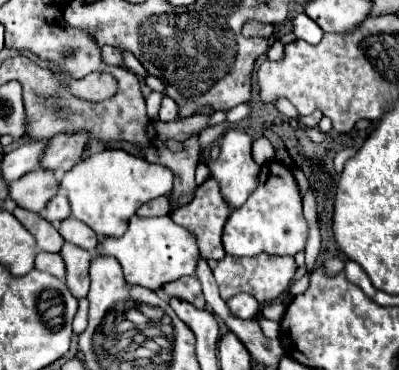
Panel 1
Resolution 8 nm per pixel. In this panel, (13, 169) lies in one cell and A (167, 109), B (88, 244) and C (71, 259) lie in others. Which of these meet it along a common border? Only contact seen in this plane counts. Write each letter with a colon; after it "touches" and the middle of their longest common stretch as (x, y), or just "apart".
A: apart
B: apart
C: apart

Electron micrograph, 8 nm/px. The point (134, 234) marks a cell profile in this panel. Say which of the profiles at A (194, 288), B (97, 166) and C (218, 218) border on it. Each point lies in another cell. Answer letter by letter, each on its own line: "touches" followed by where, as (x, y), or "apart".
A: touches (175, 280)
B: touches (122, 233)
C: touches (189, 231)

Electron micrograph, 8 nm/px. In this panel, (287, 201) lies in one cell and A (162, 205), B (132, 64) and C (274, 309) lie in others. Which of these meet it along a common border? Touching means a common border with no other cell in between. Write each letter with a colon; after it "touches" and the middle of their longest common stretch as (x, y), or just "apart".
A: apart
B: apart
C: apart

